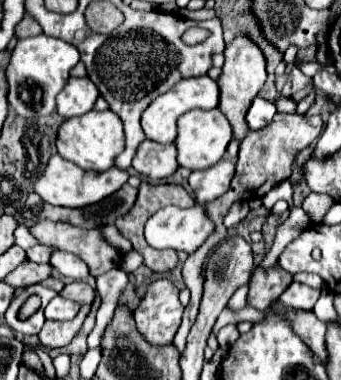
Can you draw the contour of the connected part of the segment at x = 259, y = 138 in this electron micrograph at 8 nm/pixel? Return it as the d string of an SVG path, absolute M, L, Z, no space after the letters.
M276 114L274 120L266 128L256 130L256 132L248 132L244 136L244 140L240 142L240 152L238 152L238 162L236 162L236 176L232 178L230 190L224 196L220 196L218 200L212 200L210 204L206 204L206 216L210 216L210 220L214 222L214 232L208 236L208 240L194 254L188 256L188 260L184 262L184 268L182 268L184 284L190 290L190 304L184 310L182 326L178 328L176 338L174 338L174 346L178 348L180 354L186 348L186 336L188 336L188 332L190 332L194 320L196 320L200 298L202 298L202 280L204 280L202 278L202 264L204 264L208 252L220 240L226 238L226 226L222 224L222 218L226 216L228 208L234 202L238 202L238 200L250 200L252 196L256 198L260 192L264 196L276 184L280 184L282 180L290 178L290 174L292 174L292 162L294 162L296 154L302 152L306 146L310 146L320 136L322 126L324 126L324 122L320 120L320 116L310 116L310 114L304 114L304 116L298 116L298 114Z

